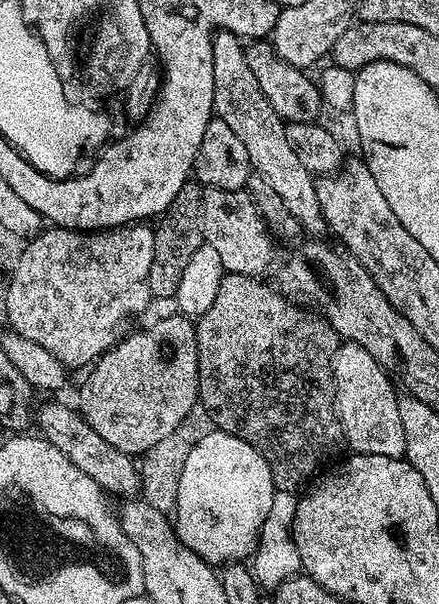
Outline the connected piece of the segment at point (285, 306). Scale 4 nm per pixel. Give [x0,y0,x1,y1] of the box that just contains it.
[195,274,344,493]

